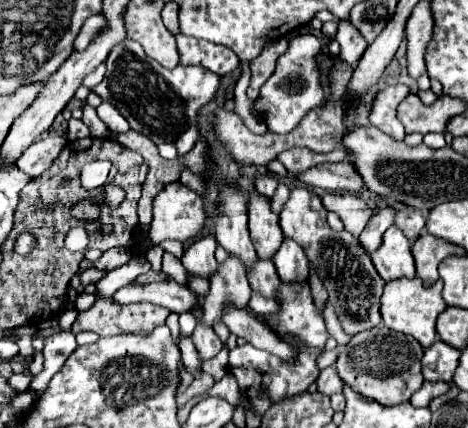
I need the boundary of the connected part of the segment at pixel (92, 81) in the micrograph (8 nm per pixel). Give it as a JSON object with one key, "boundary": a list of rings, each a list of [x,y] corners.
{"boundary":[[[102,62],[98,68],[94,68],[84,80],[82,80],[82,84],[86,86],[86,88],[94,88],[96,84],[100,84],[102,82],[102,78],[104,78],[104,70],[106,70],[106,64]]]}

